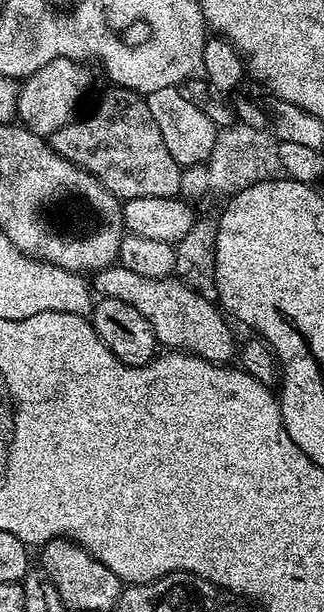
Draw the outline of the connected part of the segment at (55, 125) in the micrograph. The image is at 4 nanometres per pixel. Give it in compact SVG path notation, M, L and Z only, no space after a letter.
M52 59L43 69L28 76L20 84L21 92L17 98L16 122L31 133L42 137L54 135L78 114L77 106L89 91L89 71L84 62L76 59Z

